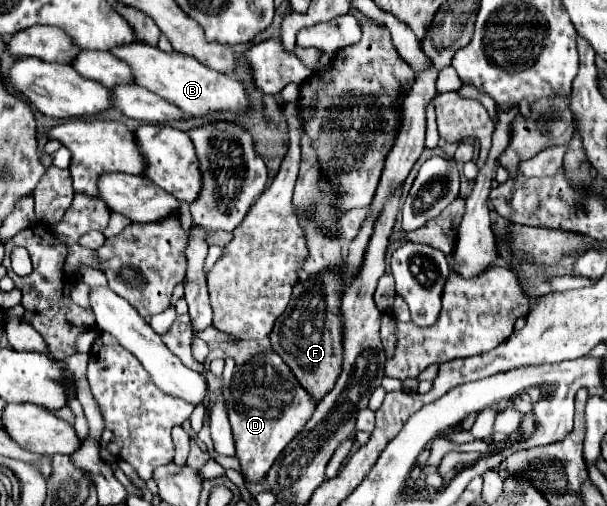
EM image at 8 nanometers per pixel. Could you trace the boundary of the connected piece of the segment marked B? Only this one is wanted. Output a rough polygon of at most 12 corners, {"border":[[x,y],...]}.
{"border":[[139,41],[111,53],[185,115],[249,105],[237,79]]}

